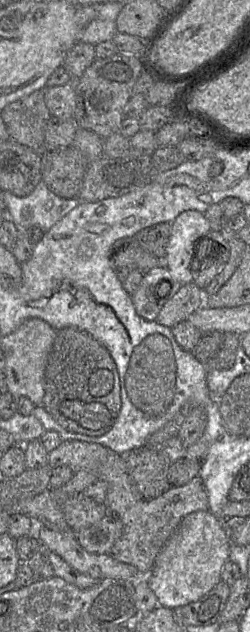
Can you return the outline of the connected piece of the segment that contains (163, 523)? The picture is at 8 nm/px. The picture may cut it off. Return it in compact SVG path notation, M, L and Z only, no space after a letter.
M77 440L62 441L58 447L48 452L47 466L54 468L64 465L70 467L74 472L81 470L88 471L95 474L98 477L98 480L107 482L108 491L105 505L109 512L113 512L123 524L122 535L113 545L110 555L119 562L135 566L141 576L147 576L150 573L158 554L185 516L196 511L208 510L208 497L203 482L199 476L183 486L170 487L158 497L146 500L138 493L129 479L125 457L119 455L110 448L99 444Z

